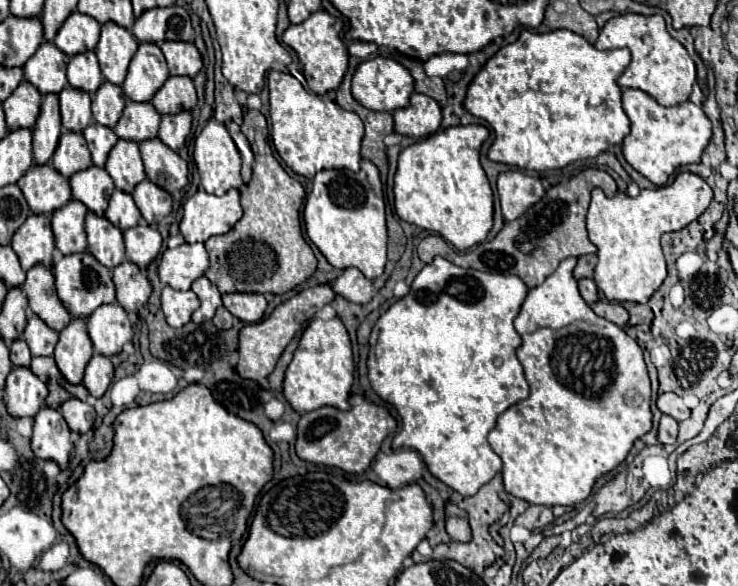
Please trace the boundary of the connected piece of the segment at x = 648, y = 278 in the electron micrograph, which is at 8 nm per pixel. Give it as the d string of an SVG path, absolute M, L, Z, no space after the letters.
M682 171L674 177L672 185L664 185L660 187L660 191L656 189L642 189L638 197L628 197L626 193L616 193L614 197L606 197L602 193L602 189L594 189L592 191L592 201L590 201L590 209L588 209L588 237L590 241L598 247L598 263L594 269L594 281L598 285L598 289L606 295L608 301L634 301L634 303L646 303L654 291L662 285L662 281L666 279L666 261L662 255L662 247L660 247L660 235L668 233L668 231L678 231L682 227L686 227L688 223L692 223L698 215L702 215L708 205L712 201L712 187L698 177L696 173L690 171Z

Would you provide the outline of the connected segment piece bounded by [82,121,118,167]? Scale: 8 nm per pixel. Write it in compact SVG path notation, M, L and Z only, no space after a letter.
M94 121L94 123L90 123L82 133L84 133L86 141L88 141L88 149L90 149L90 153L92 153L94 165L104 167L110 149L112 149L114 143L118 141L114 129L104 127L104 125L100 125L100 123Z

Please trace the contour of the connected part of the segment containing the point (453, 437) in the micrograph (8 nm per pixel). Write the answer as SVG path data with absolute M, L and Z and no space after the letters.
M434 257L432 263L424 265L424 269L416 275L414 283L410 285L410 293L402 299L398 299L394 305L388 307L386 313L380 315L380 319L376 321L376 325L372 327L372 335L370 335L370 355L368 355L368 377L372 383L372 389L390 405L394 405L398 409L398 415L402 417L402 427L398 431L398 435L392 441L392 449L400 449L400 447L408 447L414 449L422 455L424 463L428 465L428 471L432 475L436 475L442 483L446 483L448 487L452 487L454 491L458 491L460 495L474 495L482 485L486 485L500 469L502 469L502 461L500 457L492 451L490 443L488 443L488 431L496 425L496 419L500 413L504 413L512 403L526 399L528 397L528 383L524 379L524 369L516 357L516 347L520 345L520 335L516 333L512 321L520 311L520 305L524 301L528 293L528 287L524 285L524 281L516 275L502 275L502 273L482 273L476 269L462 269L454 263L450 263L444 257Z

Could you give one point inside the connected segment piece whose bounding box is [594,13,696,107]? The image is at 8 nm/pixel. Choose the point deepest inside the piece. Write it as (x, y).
(661, 66)

